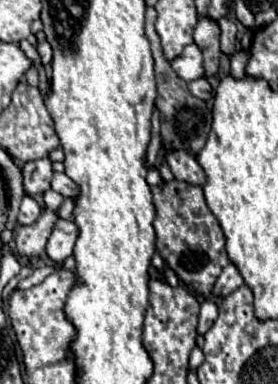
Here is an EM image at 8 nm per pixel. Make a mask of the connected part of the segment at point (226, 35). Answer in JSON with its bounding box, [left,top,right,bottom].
[217,18,237,56]

